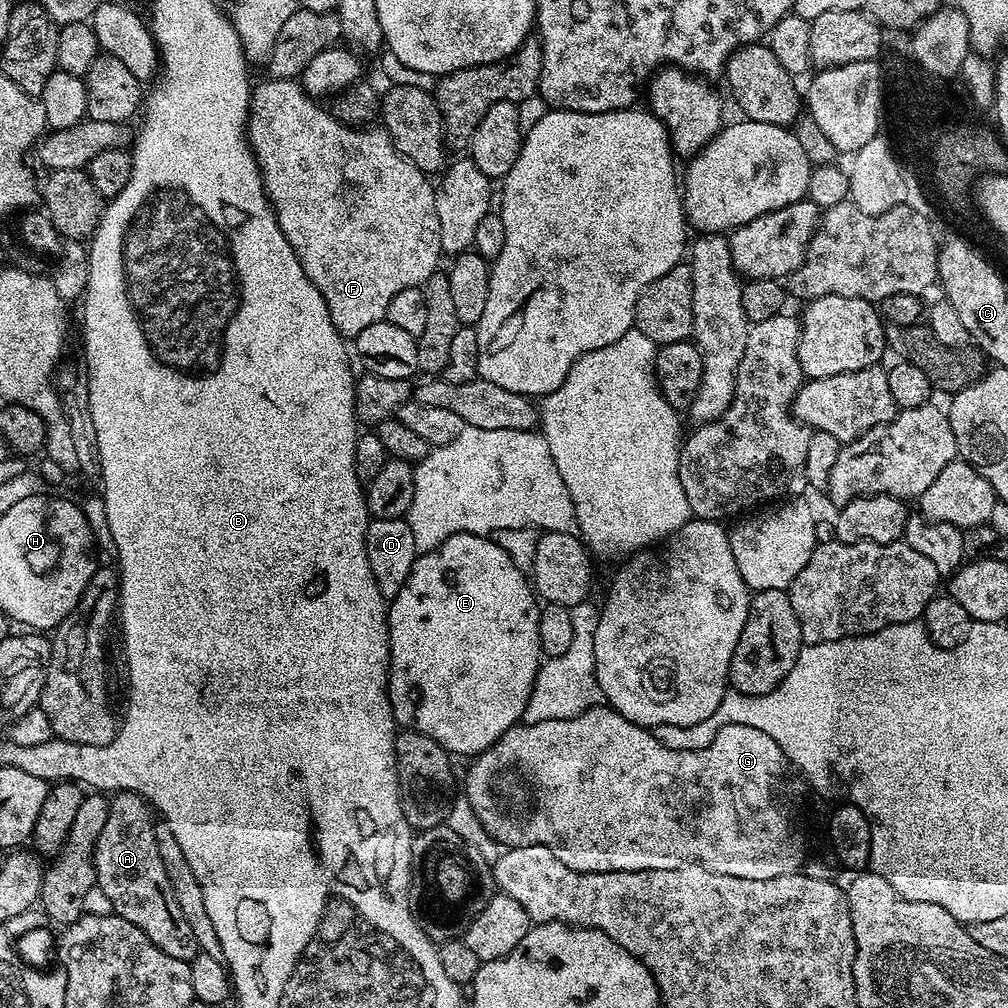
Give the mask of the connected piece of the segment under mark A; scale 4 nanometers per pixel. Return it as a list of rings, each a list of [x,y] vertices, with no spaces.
[[[118,792],[108,800],[106,826],[102,826],[94,850],[96,888],[108,899],[112,907],[109,909],[126,918],[126,922],[134,922],[158,950],[170,954],[170,958],[191,962],[201,951],[178,906],[174,888],[158,854],[156,827],[151,815],[148,801],[137,792]]]

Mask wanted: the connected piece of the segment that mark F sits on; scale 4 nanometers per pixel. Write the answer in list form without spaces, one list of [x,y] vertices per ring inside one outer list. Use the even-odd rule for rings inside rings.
[[[264,78],[260,85],[253,87],[248,102],[248,122],[246,135],[252,153],[256,155],[256,165],[260,167],[260,176],[264,180],[264,188],[268,192],[268,200],[276,211],[276,221],[286,234],[286,242],[296,252],[302,270],[314,286],[322,294],[326,306],[330,310],[330,318],[337,332],[345,338],[354,338],[366,330],[366,326],[374,326],[374,322],[385,319],[394,294],[407,288],[419,288],[441,267],[440,235],[438,234],[438,210],[436,209],[436,188],[429,177],[418,166],[400,155],[400,151],[392,145],[390,134],[383,126],[365,126],[361,129],[351,128],[349,124],[338,122],[332,117],[327,107],[319,108],[317,101],[305,92],[303,85],[295,79],[274,80]]]

